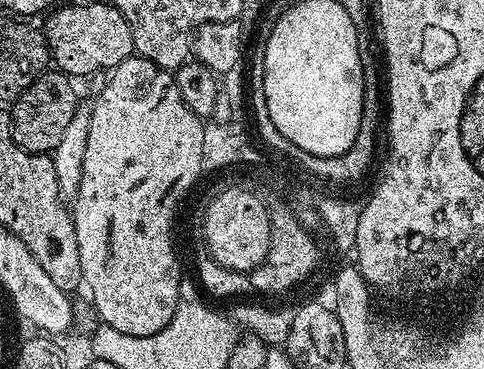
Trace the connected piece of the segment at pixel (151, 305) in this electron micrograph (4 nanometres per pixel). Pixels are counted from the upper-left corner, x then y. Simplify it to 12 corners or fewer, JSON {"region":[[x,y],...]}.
{"region":[[138,57],[90,108],[73,200],[106,326],[181,302],[167,223],[205,123]]}

